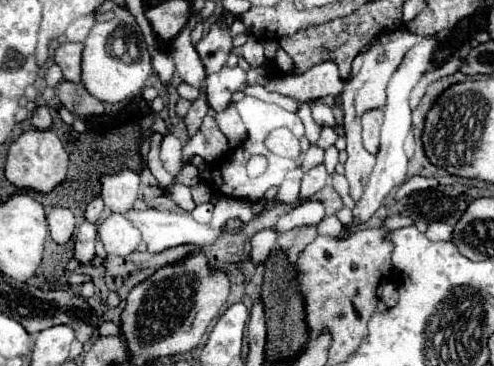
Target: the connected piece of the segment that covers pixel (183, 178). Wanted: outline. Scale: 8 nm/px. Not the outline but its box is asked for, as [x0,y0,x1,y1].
[176,164,198,186]

